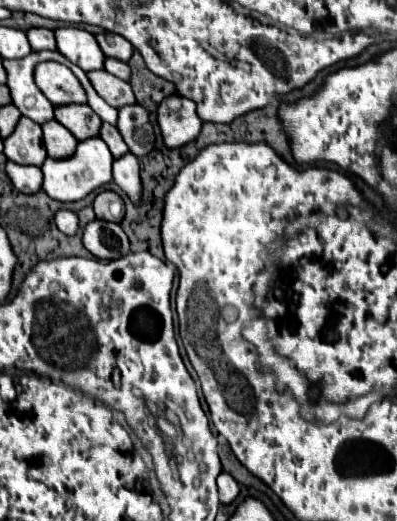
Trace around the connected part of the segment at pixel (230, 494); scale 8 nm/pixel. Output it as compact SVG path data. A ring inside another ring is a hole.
M225 470L217 478L217 488L219 488L219 500L223 504L233 502L237 498L237 494L239 494L239 482Z

